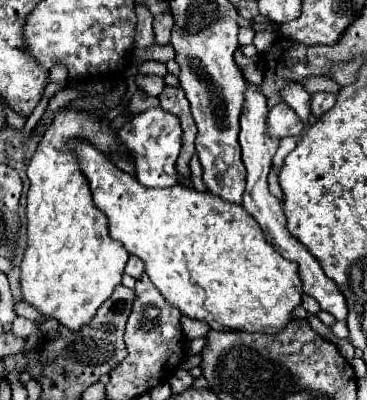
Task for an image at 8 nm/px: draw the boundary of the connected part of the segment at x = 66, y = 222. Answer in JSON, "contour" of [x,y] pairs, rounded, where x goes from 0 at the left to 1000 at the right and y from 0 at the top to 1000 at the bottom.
{"contour":[[[204,278],[155,283],[155,293],[144,298],[144,313],[123,328],[74,418],[74,443],[84,453],[84,468],[74,483],[74,523],[68,523],[74,623],[57,653],[57,733],[63,733],[57,753],[101,773],[117,788],[117,798],[150,798],[161,813],[183,818],[188,828],[215,828],[226,813],[243,813],[243,803],[253,798],[275,758],[297,748],[308,723],[330,708],[330,688],[351,648],[351,633],[330,608],[297,593],[292,543],[259,518],[232,438],[221,438],[199,383],[177,373],[177,353],[193,343],[237,348],[292,388],[302,388],[308,378],[346,383],[346,373],[319,358],[313,328],[302,328],[297,313],[275,308],[264,293],[237,283],[204,283]]]}

